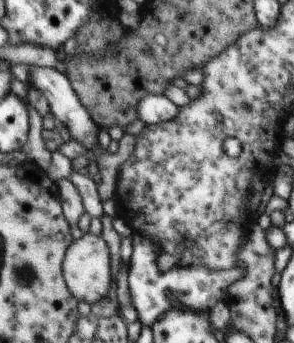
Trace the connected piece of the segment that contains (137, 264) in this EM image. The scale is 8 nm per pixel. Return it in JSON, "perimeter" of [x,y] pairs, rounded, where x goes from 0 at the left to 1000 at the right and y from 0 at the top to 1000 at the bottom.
{"perimeter":[[[473,676],[446,685],[449,735],[435,761],[435,848],[442,854],[446,889],[463,904],[463,930],[476,948],[514,953],[541,921],[585,892],[588,880],[609,875],[626,898],[639,904],[711,904],[745,875],[765,866],[772,834],[823,805],[830,787],[793,776],[769,787],[704,790],[690,770],[646,776],[605,776],[595,770],[568,790],[534,784],[534,749],[548,732],[534,726],[537,708],[493,691]]]}

